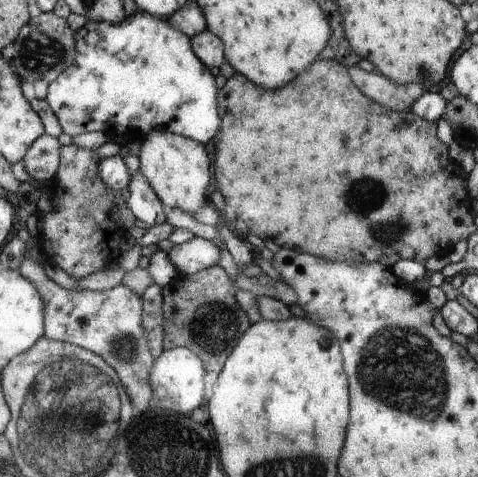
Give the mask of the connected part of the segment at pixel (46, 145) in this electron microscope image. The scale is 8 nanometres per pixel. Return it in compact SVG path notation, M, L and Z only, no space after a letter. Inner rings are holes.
M43 134L34 142L23 158L24 166L31 179L39 182L53 180L61 161L61 148L58 138Z

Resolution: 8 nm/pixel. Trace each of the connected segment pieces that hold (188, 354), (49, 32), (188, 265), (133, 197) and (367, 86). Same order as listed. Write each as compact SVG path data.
M186 347L165 349L155 359L154 366L149 374L149 384L153 388L152 405L154 409L173 410L180 414L189 414L196 410L204 400L204 370L203 359Z
M54 11L33 16L31 21L20 28L18 38L12 46L12 70L26 80L46 80L50 84L73 63L76 54L74 33L66 19L60 18Z
M195 236L184 244L174 245L168 255L178 274L189 275L218 265L222 250L216 242Z
M140 169L132 175L131 185L126 193L126 204L134 216L148 226L154 227L166 221L166 205L158 198Z
M351 68L350 75L365 95L393 111L410 111L417 101L417 98L408 93L406 85L392 82L384 75L378 76L378 72Z

